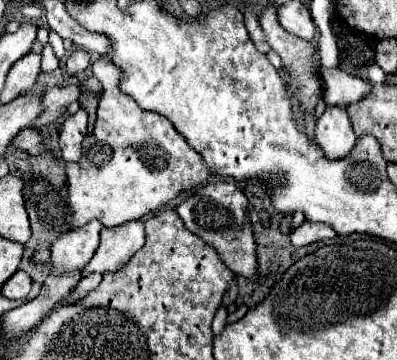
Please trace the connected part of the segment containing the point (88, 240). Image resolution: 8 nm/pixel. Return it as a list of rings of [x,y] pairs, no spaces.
[[[93,219],[87,225],[79,229],[71,229],[69,233],[61,235],[51,245],[53,269],[55,271],[83,269],[99,245],[101,229],[103,229],[103,223],[99,223],[99,219]]]

